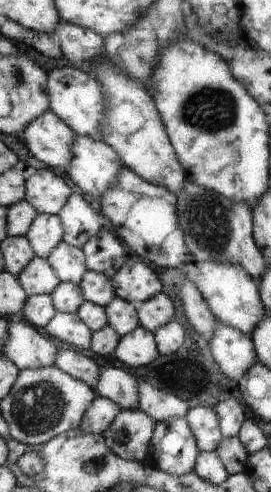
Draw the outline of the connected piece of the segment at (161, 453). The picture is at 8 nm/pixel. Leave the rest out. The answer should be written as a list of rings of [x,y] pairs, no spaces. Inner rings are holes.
[[[186,417],[170,418],[155,425],[143,464],[172,476],[184,476],[194,472],[198,455]]]

